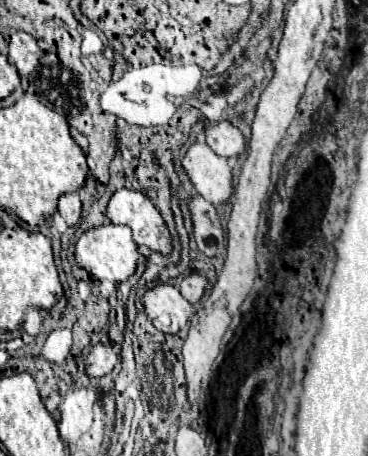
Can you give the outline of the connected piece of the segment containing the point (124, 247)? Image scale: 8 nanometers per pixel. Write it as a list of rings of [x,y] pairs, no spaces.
[[[109,223],[109,225],[89,229],[79,237],[79,241],[75,245],[75,259],[77,259],[79,267],[83,267],[87,273],[97,277],[99,281],[107,279],[113,283],[123,283],[135,273],[139,251],[137,251],[137,243],[131,237],[129,227]]]

